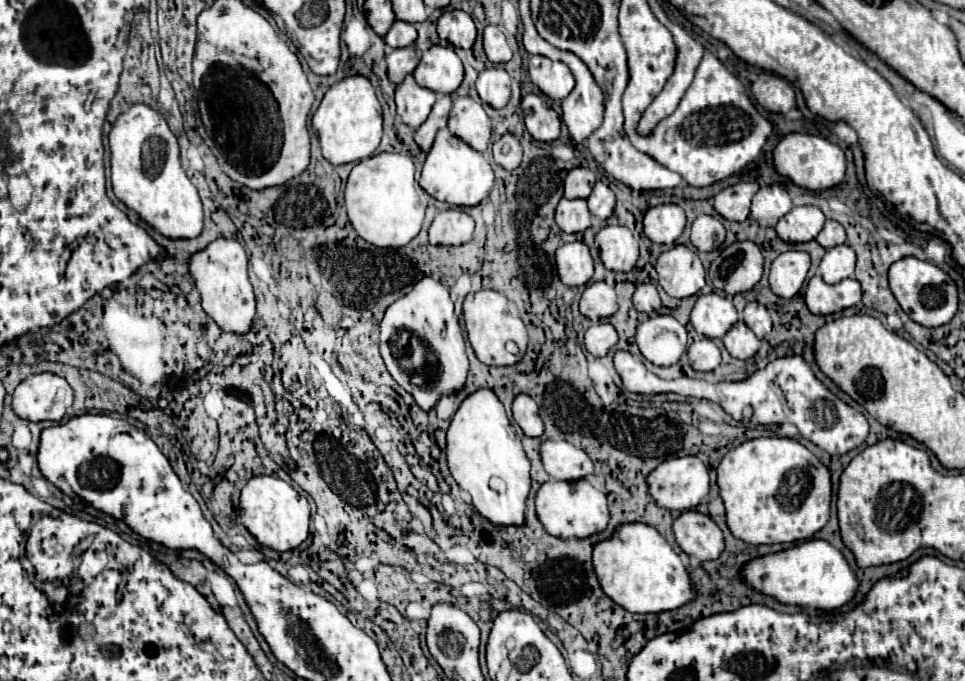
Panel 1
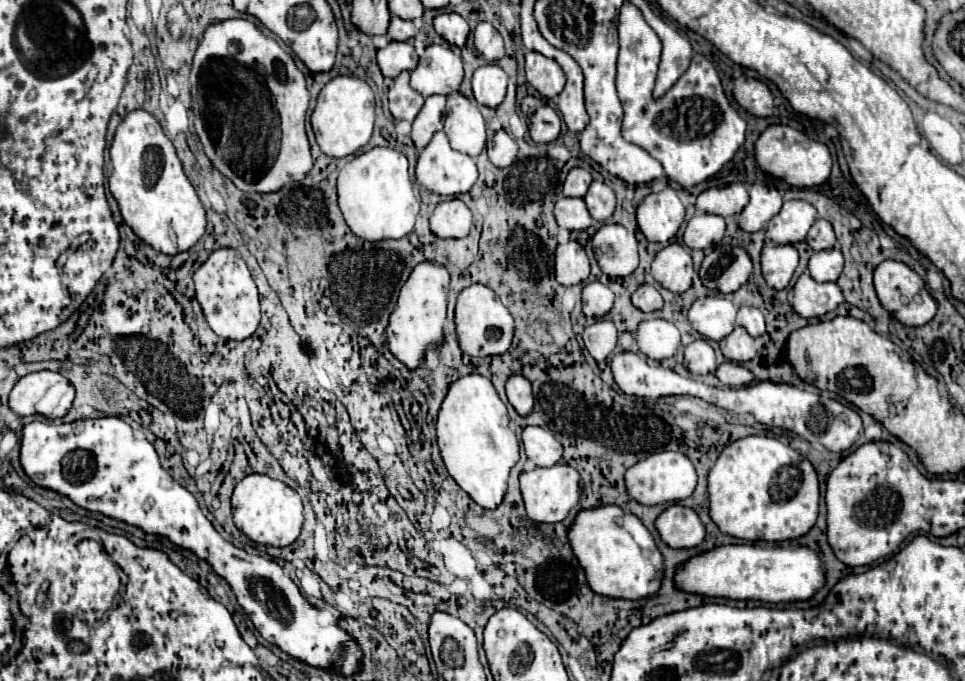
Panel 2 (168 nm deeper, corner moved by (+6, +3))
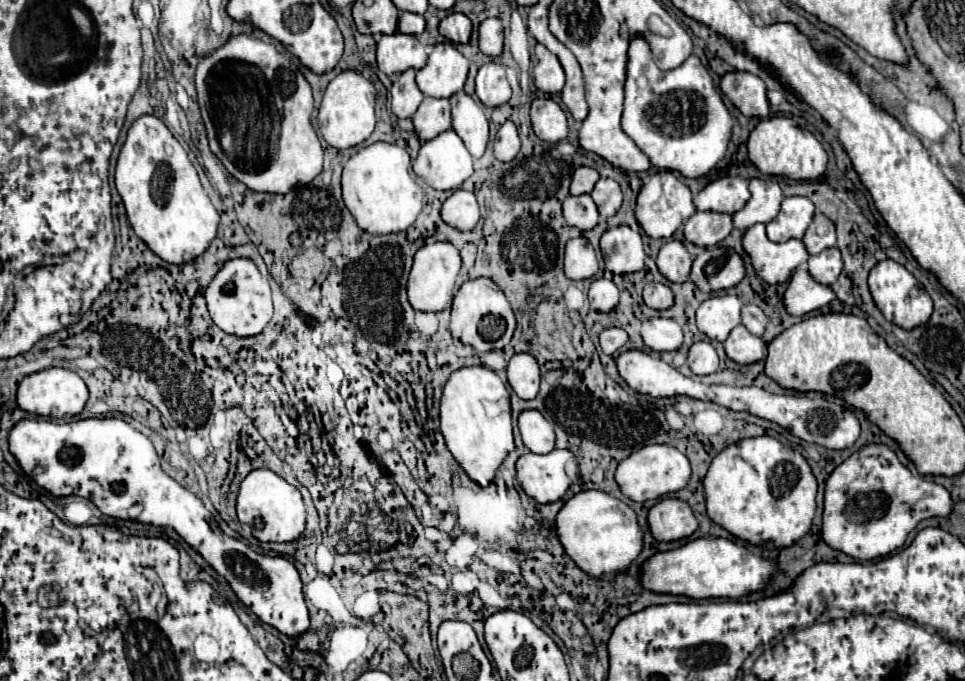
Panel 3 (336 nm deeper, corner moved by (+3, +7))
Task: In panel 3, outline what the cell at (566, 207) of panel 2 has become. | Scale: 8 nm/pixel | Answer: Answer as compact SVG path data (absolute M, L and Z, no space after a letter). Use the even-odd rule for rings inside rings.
M570 195L566 197L562 209L566 223L578 227L580 231L590 231L598 223L598 209L590 195L578 195L578 197Z

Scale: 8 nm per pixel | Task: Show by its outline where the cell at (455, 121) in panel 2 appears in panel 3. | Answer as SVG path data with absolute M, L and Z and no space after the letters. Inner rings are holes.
M464 91L452 95L450 103L452 103L452 129L464 141L472 157L482 157L488 145L488 119L484 111Z

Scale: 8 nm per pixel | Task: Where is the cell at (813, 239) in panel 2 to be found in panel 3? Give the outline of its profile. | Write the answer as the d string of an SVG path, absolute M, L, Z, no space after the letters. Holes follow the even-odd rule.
M820 211L814 215L812 225L806 229L806 235L802 237L802 243L806 245L806 251L810 255L816 255L828 247L836 245L836 229L834 223L822 215Z

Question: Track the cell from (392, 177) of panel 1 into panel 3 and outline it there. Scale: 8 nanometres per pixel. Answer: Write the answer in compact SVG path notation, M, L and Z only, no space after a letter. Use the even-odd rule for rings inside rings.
M372 143L358 149L344 165L342 197L360 229L372 235L400 233L408 229L422 211L424 191L412 173L406 149L390 143Z

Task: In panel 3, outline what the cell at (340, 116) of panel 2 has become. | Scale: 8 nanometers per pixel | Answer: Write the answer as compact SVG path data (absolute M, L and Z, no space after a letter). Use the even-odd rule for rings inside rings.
M342 71L328 83L324 91L324 99L318 113L318 131L322 133L326 143L336 149L348 149L360 145L374 131L374 123L376 123L374 109L376 109L374 85L356 71Z

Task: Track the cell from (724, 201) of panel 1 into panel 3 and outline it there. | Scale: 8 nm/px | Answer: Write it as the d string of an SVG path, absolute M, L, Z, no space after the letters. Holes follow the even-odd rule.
M722 177L708 183L696 197L694 205L698 211L720 211L734 215L750 199L748 179L742 177Z

